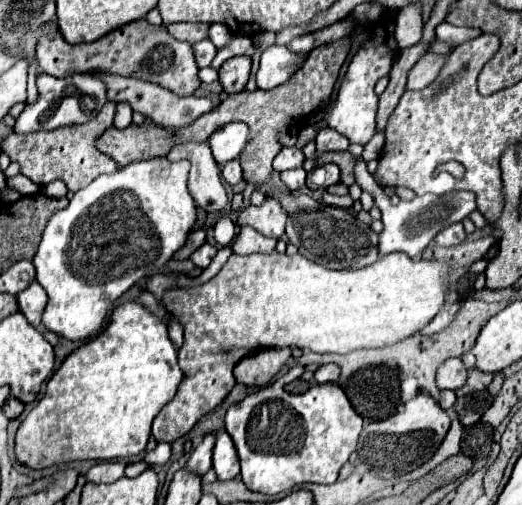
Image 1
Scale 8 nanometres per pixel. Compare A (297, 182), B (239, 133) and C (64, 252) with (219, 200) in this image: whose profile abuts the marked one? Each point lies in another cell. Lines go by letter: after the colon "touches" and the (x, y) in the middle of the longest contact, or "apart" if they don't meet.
A: apart
B: touches (211, 154)
C: touches (187, 176)

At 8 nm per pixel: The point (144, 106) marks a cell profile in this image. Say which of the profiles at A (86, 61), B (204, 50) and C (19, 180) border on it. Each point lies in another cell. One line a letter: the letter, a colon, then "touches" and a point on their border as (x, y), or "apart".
A: touches (145, 81)
B: apart
C: apart

